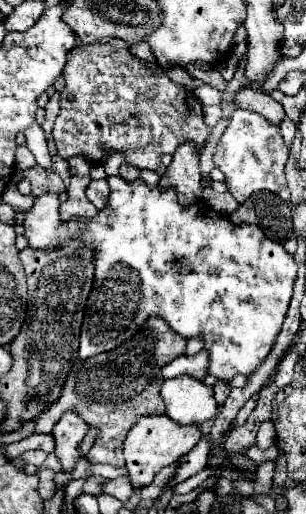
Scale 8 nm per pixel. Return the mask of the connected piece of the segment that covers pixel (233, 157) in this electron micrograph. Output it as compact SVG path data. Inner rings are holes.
M233 111L233 115L229 117L229 125L213 155L213 163L215 167L223 169L229 193L239 203L243 203L253 191L261 191L261 189L275 191L275 195L279 195L283 201L289 201L289 187L287 187L285 171L283 171L287 157L289 157L289 149L283 143L279 127L271 125L259 113Z

